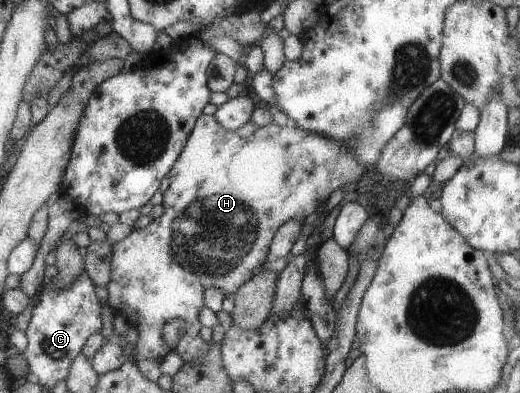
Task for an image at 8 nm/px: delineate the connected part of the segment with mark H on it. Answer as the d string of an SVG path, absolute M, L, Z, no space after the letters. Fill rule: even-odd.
M202 114L197 119L197 125L194 126L188 141L185 142L181 155L178 155L177 161L173 163L169 174L166 175L170 179L170 183L162 194L161 204L163 210L161 215L151 219L143 228L132 228L132 231L124 239L115 242L113 245L113 255L110 257L110 282L106 283L105 286L107 299L102 304L110 307L115 314L121 315L129 326L136 329L138 337L132 358L136 362L142 359L150 359L159 363L165 355L173 351L180 356L184 363L200 359L208 351L208 342L198 337L200 325L196 321L198 309L202 307L202 289L206 289L206 287L220 289L224 296L231 298L236 293L238 287L251 278L254 270L258 269L265 262L265 258L269 253L270 242L273 241L273 235L277 233L277 229L282 223L288 221L288 219L296 219L296 221L308 220L312 217L314 211L318 209L318 205L325 203L332 191L335 189L346 191L349 188L354 188L353 186L356 186L356 183L361 179L365 171L367 171L366 167L360 165L358 159L352 153L348 153L348 149L345 146L340 147L330 137L324 137L324 135L318 135L318 133L308 133L308 131L304 131L304 129L293 124L293 122L289 122L284 127L278 127L273 122L268 123L264 127L256 127L248 121L235 130L226 130L217 122L214 116ZM168 319L180 319L184 323L184 331L182 331L182 335L180 335L180 339L176 341L174 347L168 347L164 343L164 339L162 339L162 329L166 327Z

